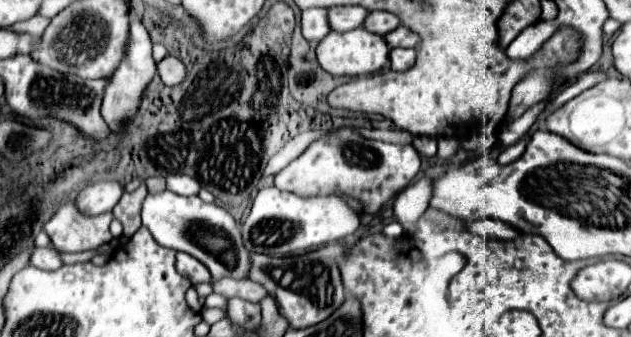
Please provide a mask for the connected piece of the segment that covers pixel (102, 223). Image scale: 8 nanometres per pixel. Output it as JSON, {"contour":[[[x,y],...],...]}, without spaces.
{"contour":[[[71,199],[57,209],[57,213],[45,223],[43,229],[57,251],[77,253],[109,243],[113,239],[113,235],[109,233],[111,219],[111,213],[87,217],[77,209],[75,201]]]}

